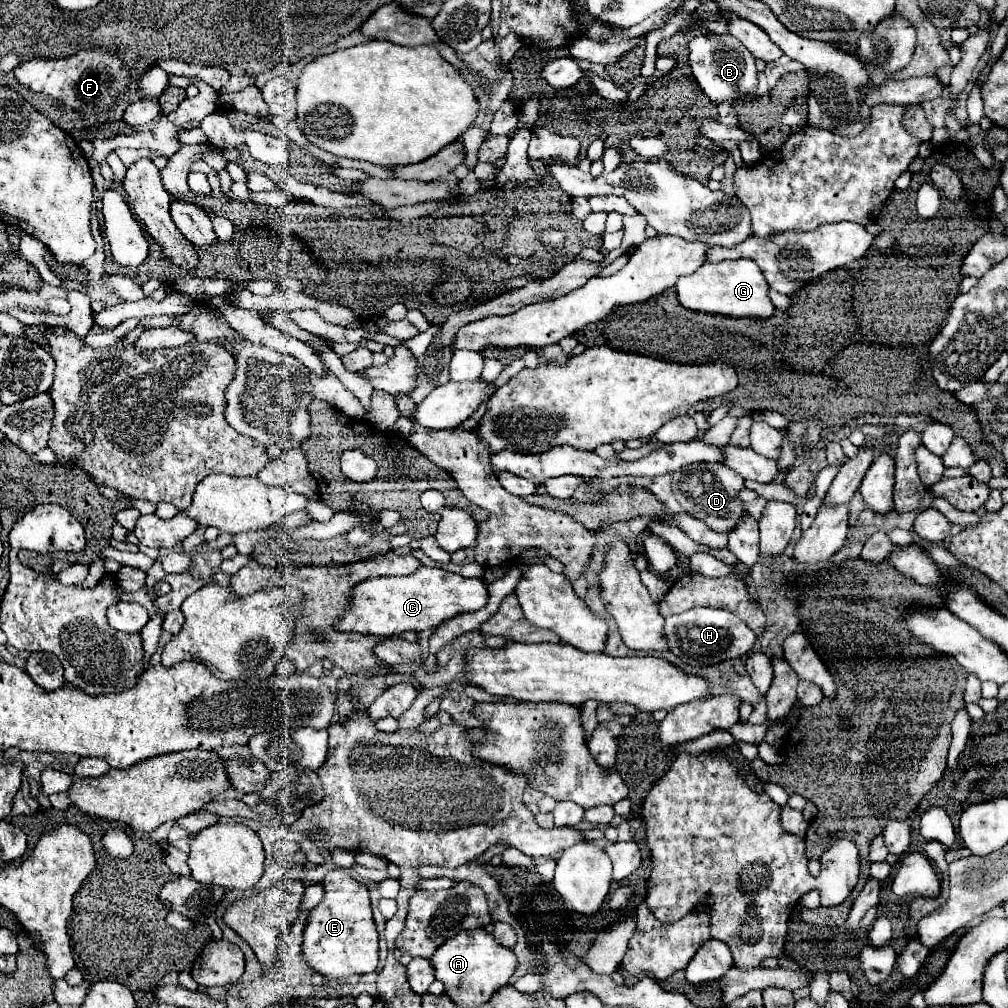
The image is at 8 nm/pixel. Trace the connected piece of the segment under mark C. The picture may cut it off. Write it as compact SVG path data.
M421 566L415 574L409 576L383 576L383 578L371 578L367 582L361 582L353 588L353 602L349 610L335 622L337 630L351 630L351 632L361 632L361 634L377 634L377 636L389 636L389 634L399 634L405 630L431 630L441 626L443 622L467 614L467 612L477 612L487 606L489 592L487 586L481 578L463 578L461 574L453 574L441 568L427 568Z

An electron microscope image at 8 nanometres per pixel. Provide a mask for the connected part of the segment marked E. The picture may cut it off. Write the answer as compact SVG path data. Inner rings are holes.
M335 868L327 872L323 880L325 898L309 912L301 954L307 966L321 974L327 980L349 978L353 974L367 974L375 972L377 968L377 930L373 924L371 902L367 886L351 878L345 870Z

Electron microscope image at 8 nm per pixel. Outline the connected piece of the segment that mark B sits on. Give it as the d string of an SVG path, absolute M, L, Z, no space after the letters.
M695 36L689 42L689 64L701 90L711 102L733 102L737 98L753 98L757 94L757 70L753 54L733 36Z

